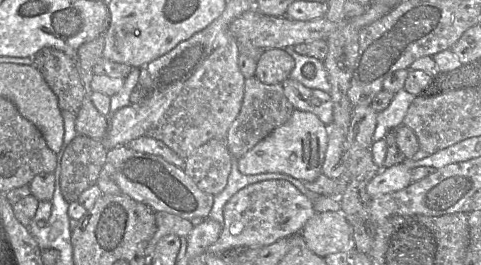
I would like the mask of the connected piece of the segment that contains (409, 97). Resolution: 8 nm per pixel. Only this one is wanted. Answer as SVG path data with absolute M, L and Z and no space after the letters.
M405 88L394 94L388 108L378 113L373 142L385 139L390 129L403 125L407 110L415 97L414 94L406 91Z

